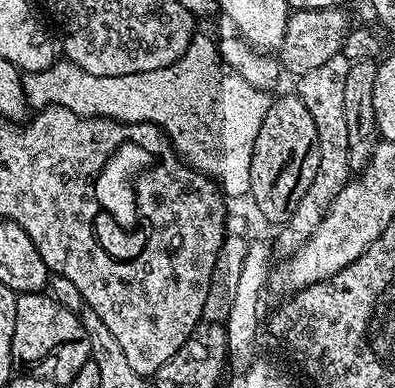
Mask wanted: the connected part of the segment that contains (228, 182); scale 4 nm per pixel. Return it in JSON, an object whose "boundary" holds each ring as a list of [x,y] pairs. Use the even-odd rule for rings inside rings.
{"boundary":[[[197,33],[191,39],[189,49],[182,59],[165,69],[149,70],[140,75],[97,77],[93,73],[85,73],[85,69],[76,63],[57,61],[49,69],[30,72],[23,80],[23,88],[28,104],[35,109],[68,107],[73,113],[88,117],[118,119],[121,123],[154,123],[166,132],[180,158],[192,170],[211,176],[224,196],[244,198],[251,192],[253,146],[272,100],[264,92],[254,89],[243,76],[228,66],[220,55],[218,44],[203,33]]]}

